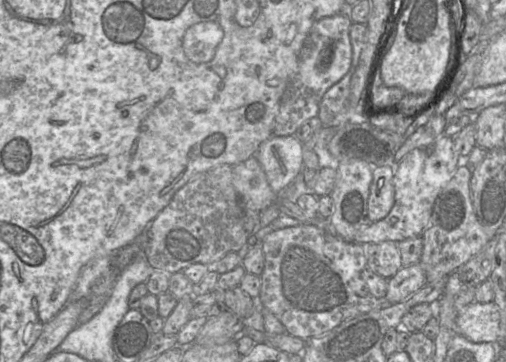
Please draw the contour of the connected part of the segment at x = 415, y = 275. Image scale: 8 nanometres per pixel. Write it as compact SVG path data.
M420 263L401 267L387 281L387 304L395 304L406 300L427 283L425 271Z

